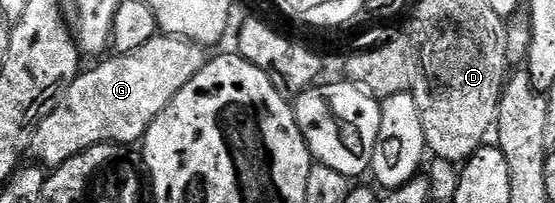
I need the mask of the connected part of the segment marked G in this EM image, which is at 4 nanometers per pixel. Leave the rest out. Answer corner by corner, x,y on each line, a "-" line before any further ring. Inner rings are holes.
158,33
147,45
139,45
126,55
105,57
98,67
82,70
77,80
63,93
59,105
41,118
33,135
31,155
46,169
62,167
71,157
100,143
133,143
144,140
147,129
163,109
203,69
206,48
190,39

